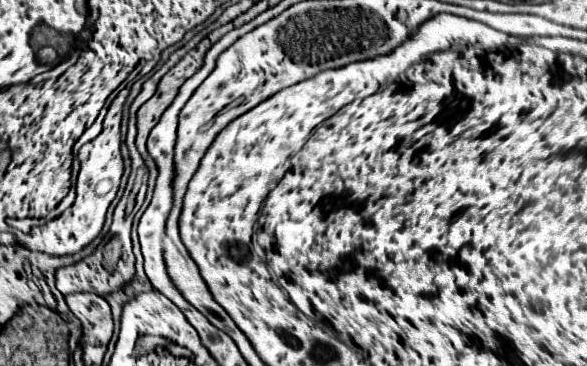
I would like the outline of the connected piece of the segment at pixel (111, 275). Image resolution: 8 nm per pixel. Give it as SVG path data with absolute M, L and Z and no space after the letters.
M101 244L91 256L83 258L81 262L57 270L55 284L63 296L75 292L93 292L97 296L107 296L119 292L135 278L135 256L129 246L123 248L123 254L113 272L105 268L103 248L105 246Z

